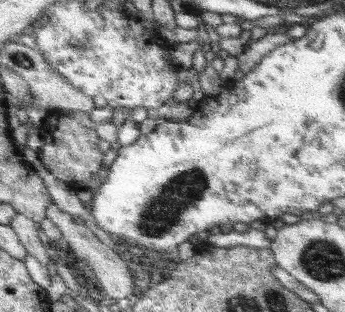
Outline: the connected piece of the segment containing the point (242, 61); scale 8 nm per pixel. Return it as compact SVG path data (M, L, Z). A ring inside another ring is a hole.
M267 33L256 41L250 41L243 49L243 52L236 56L238 68L240 68L244 74L249 73L250 70L253 70L255 66L262 61L262 58L265 57L267 53L292 40L287 33Z

